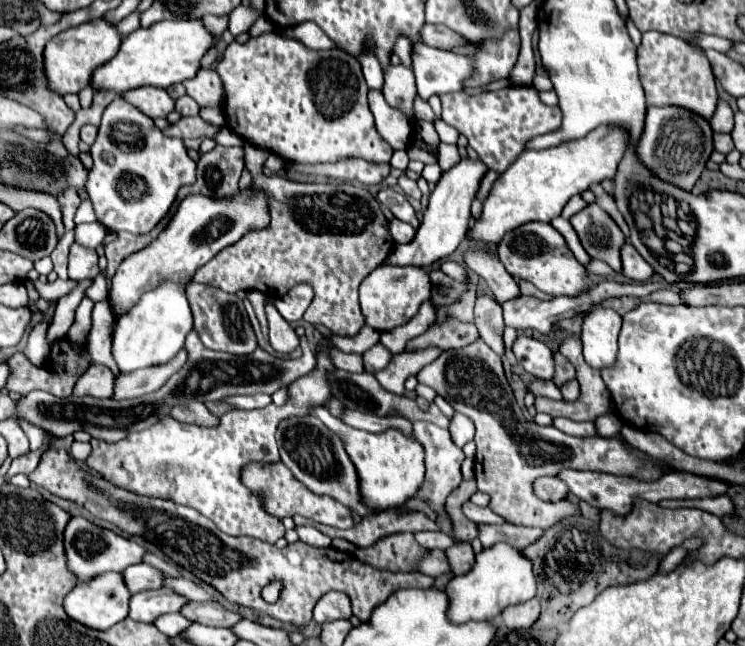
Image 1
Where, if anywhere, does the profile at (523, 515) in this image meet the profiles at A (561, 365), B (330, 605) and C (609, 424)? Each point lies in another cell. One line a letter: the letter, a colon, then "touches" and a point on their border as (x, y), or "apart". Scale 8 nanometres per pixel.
A: apart
B: apart
C: touches (608, 437)

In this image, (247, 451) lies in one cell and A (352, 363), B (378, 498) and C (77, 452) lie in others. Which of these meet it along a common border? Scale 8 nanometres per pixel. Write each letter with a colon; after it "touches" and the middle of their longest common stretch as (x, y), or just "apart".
A: touches (330, 360)
B: touches (316, 407)
C: touches (89, 453)

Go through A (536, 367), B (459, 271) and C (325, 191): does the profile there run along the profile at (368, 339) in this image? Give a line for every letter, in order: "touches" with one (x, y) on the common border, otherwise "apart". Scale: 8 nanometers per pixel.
A: apart
B: apart
C: touches (348, 335)

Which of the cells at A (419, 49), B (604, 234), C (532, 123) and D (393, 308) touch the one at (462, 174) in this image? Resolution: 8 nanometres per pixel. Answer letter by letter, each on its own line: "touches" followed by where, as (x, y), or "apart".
A: apart
B: apart
C: touches (484, 163)
D: touches (406, 265)

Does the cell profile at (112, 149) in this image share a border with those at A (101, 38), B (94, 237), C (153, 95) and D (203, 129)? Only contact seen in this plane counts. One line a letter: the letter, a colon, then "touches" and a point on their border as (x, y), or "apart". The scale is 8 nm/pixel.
A: apart
B: touches (102, 225)
C: touches (135, 109)
D: touches (171, 136)

